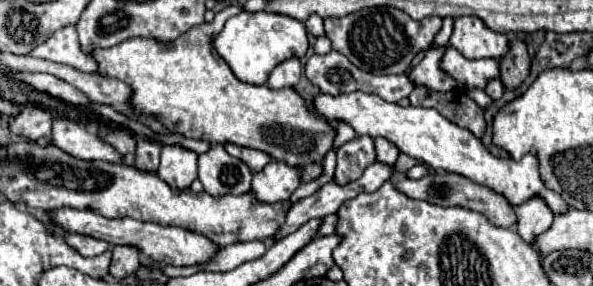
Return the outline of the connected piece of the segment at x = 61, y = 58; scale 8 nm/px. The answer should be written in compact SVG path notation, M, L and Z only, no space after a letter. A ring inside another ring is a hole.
M63 26L55 34L51 34L41 46L33 48L29 56L51 60L51 62L61 62L67 66L73 66L75 70L81 72L95 72L97 62L83 54L81 46L77 46L77 30L75 26Z

